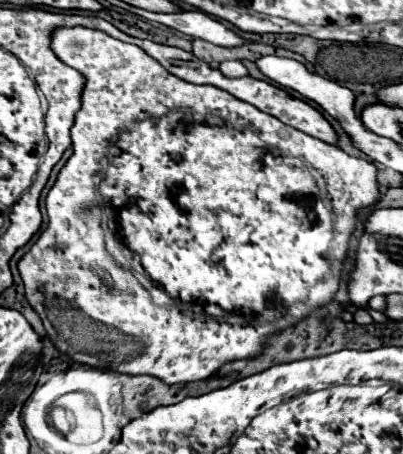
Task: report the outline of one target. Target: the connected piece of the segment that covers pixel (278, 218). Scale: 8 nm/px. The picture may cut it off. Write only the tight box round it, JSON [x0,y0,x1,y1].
[18,27,382,383]

